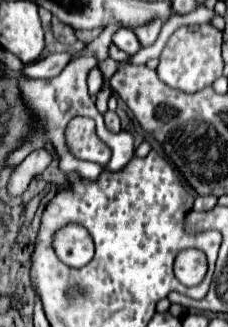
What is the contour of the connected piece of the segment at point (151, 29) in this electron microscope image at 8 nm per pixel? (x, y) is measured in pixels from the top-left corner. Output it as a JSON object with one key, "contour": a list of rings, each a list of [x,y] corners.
{"contour":[[[155,19],[155,21],[151,21],[151,23],[143,25],[143,27],[137,27],[135,35],[137,35],[137,39],[139,39],[141,47],[149,47],[149,45],[153,45],[153,43],[155,43],[155,39],[157,39],[157,35],[159,35],[161,31],[162,26],[163,22],[159,21],[159,19]]]}

